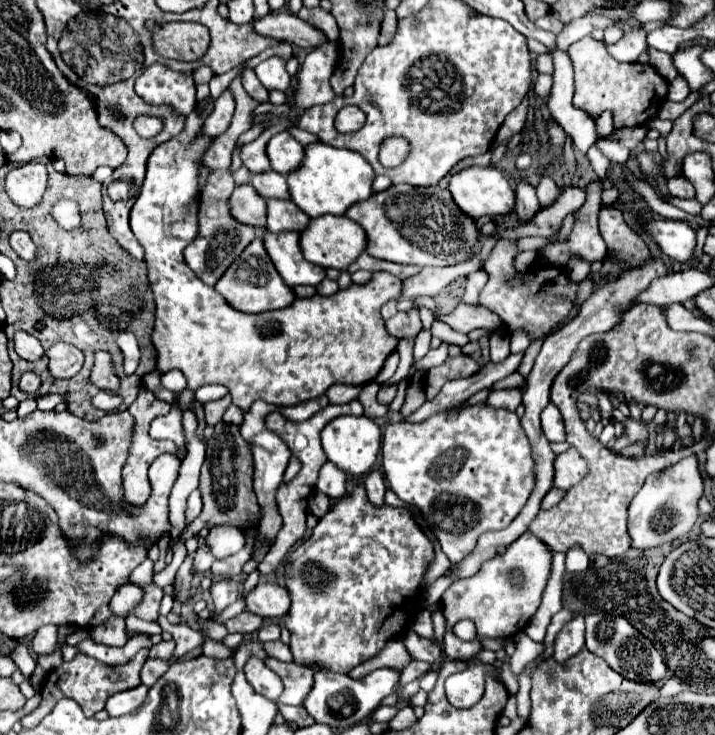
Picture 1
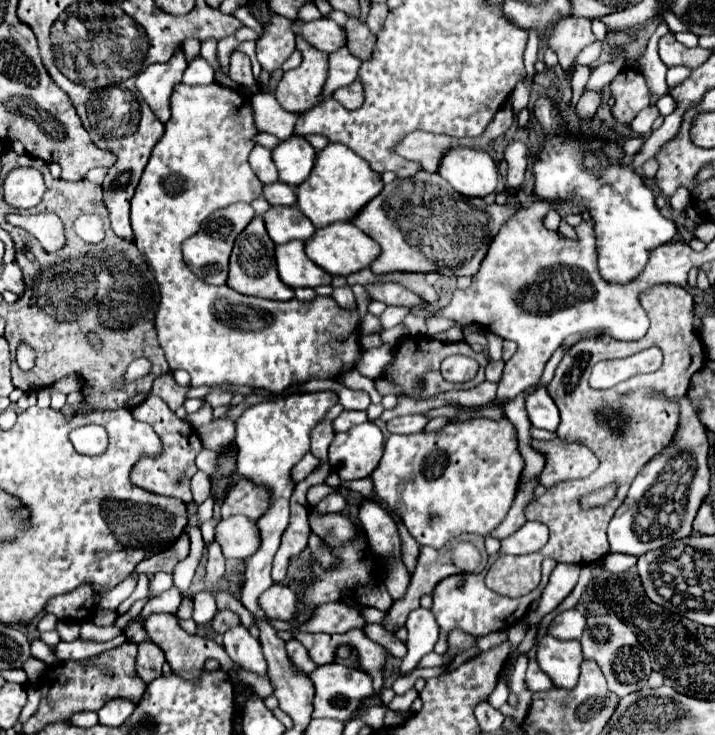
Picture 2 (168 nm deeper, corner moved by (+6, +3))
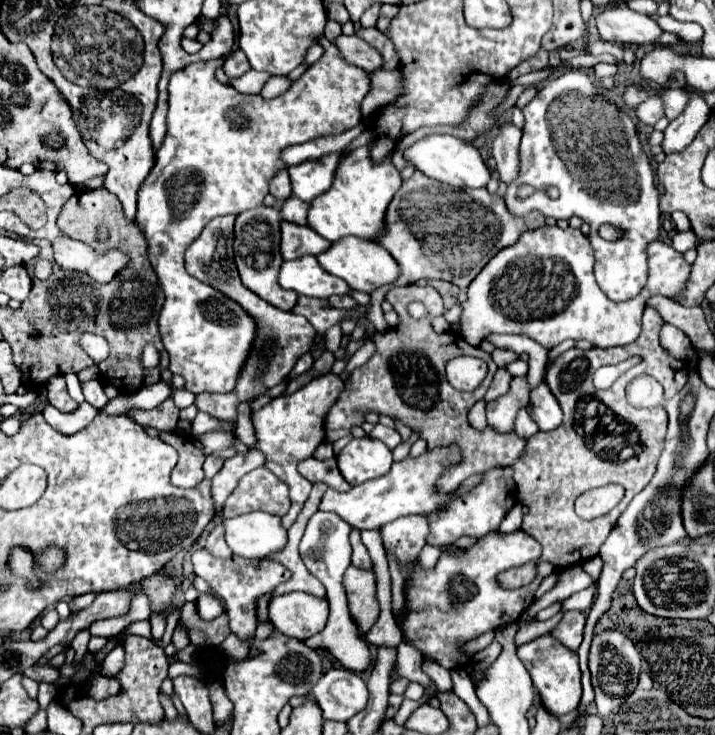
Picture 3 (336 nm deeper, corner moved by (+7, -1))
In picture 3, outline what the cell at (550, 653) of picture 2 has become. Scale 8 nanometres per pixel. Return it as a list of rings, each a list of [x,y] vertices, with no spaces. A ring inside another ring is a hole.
[[[540,636],[536,640],[530,640],[526,644],[518,646],[518,658],[524,662],[532,662],[536,666],[526,666],[528,674],[532,676],[534,688],[540,696],[542,706],[556,718],[572,712],[580,704],[582,686],[580,686],[580,668],[578,668],[578,654],[572,652],[566,646],[558,646],[558,640],[554,636]]]

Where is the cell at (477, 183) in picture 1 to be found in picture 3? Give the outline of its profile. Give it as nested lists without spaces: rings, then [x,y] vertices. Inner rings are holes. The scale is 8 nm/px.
[[[430,134],[424,136],[422,140],[414,142],[404,150],[404,158],[416,166],[416,170],[424,172],[426,176],[450,184],[454,188],[484,188],[490,180],[490,170],[486,168],[478,148],[474,148],[470,142],[464,142],[460,138],[448,136],[448,134]]]

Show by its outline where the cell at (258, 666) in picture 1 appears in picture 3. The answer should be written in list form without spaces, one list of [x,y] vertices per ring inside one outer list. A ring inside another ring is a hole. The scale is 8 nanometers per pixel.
[[[200,548],[192,554],[192,566],[194,574],[202,576],[214,592],[218,592],[226,604],[228,604],[228,616],[230,616],[230,628],[242,638],[252,638],[258,618],[256,618],[256,600],[258,596],[264,596],[278,588],[278,584],[290,580],[290,570],[282,566],[278,560],[262,558],[262,560],[250,560],[242,556],[230,556],[228,560],[218,560],[216,556],[210,556],[206,548]]]

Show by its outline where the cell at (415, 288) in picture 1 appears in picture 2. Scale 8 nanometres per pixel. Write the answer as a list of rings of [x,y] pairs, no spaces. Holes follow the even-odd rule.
[[[388,306],[379,318],[381,326],[384,330],[388,330],[400,324],[409,312],[410,310],[406,307]]]

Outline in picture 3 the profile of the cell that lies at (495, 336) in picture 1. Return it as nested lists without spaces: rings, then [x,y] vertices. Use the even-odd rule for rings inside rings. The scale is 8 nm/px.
[[[498,370],[496,376],[494,376],[494,380],[492,380],[490,390],[488,390],[486,396],[484,396],[484,400],[486,400],[486,402],[492,402],[492,400],[504,396],[504,394],[510,390],[510,380],[512,380],[512,376],[510,376],[506,370]]]

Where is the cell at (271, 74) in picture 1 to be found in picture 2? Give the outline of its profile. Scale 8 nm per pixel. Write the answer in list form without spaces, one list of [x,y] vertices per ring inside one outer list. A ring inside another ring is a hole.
[[[273,16],[263,36],[257,40],[257,60],[263,70],[275,72],[295,52],[295,34],[291,32],[291,20]]]

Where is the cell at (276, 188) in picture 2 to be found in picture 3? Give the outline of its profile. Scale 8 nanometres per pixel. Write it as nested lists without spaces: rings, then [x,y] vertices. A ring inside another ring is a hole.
[[[296,196],[288,198],[282,202],[280,210],[282,210],[282,220],[286,222],[292,222],[292,224],[300,224],[300,226],[308,226],[308,220],[306,220],[306,212],[308,212],[310,204],[298,200]]]

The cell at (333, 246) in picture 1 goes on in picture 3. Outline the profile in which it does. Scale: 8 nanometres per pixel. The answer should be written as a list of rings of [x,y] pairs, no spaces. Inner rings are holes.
[[[348,236],[348,238],[334,242],[330,246],[330,250],[326,250],[318,256],[318,262],[326,272],[342,278],[352,290],[368,292],[368,294],[374,292],[376,288],[392,284],[400,276],[400,268],[396,264],[396,260],[390,256],[390,252],[386,252],[384,246],[370,242],[370,240],[354,238],[354,236]]]

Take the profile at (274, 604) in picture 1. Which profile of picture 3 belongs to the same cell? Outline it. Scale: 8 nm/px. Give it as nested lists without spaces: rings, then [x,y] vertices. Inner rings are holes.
[[[306,592],[276,596],[268,606],[268,616],[278,632],[306,640],[326,626],[328,600]]]

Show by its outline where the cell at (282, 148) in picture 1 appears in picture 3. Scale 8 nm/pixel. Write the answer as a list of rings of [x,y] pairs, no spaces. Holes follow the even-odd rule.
[[[328,154],[328,156],[322,156],[320,160],[290,166],[288,174],[292,180],[294,196],[310,204],[316,196],[320,196],[322,192],[328,192],[334,182],[338,162],[340,162],[340,154]]]

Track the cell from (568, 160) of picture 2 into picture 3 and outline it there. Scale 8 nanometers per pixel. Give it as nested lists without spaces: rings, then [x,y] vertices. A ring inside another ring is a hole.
[[[568,70],[558,78],[550,80],[546,86],[538,90],[534,100],[522,108],[522,112],[524,112],[524,130],[520,142],[520,174],[516,180],[510,182],[506,190],[504,196],[506,208],[510,208],[510,214],[514,216],[526,216],[532,210],[538,210],[544,216],[552,216],[556,220],[568,220],[572,216],[578,216],[584,222],[588,222],[590,242],[596,256],[594,274],[598,286],[614,302],[634,298],[646,284],[648,278],[646,246],[648,242],[660,236],[660,214],[662,214],[658,206],[660,192],[654,184],[654,170],[650,164],[650,156],[642,148],[634,120],[618,106],[608,102],[604,96],[600,96],[596,84],[592,82],[592,76],[588,76],[582,70]],[[518,184],[534,186],[534,194],[524,200],[516,198]],[[552,186],[556,186],[560,192],[556,200],[548,196],[548,188]],[[600,224],[620,226],[626,230],[626,236],[618,242],[606,242],[598,236]]]

